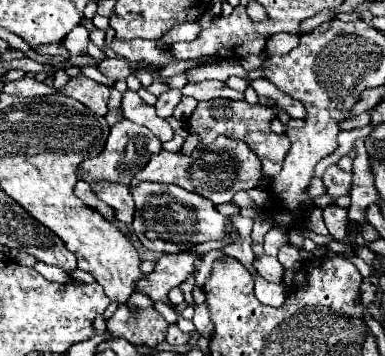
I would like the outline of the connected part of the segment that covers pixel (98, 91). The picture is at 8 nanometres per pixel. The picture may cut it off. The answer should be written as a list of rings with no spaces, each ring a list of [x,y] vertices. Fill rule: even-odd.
[[[78,75],[76,79],[70,79],[64,85],[62,93],[66,93],[68,97],[74,97],[76,101],[84,103],[94,113],[100,113],[100,115],[108,113],[106,103],[108,103],[108,97],[110,97],[110,89],[102,83],[88,79],[86,75]]]

